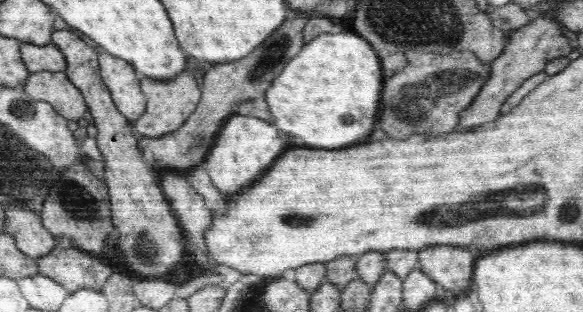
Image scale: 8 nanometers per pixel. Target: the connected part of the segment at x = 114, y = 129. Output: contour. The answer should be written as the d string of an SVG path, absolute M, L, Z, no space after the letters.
M72 30L54 31L51 42L64 53L66 76L82 93L94 119L95 138L103 158L104 180L111 202L112 222L119 232L116 246L122 251L127 273L142 279L162 279L184 262L183 256L189 248L177 217L152 173L151 160L138 149L139 140L130 129L132 123L117 110L111 92L101 79L98 53Z

